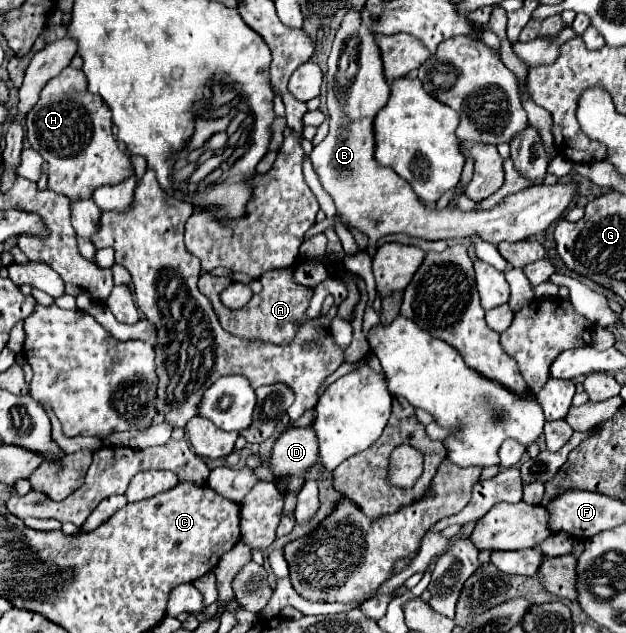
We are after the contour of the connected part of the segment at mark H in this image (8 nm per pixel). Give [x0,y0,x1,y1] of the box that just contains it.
[27,68,133,200]

